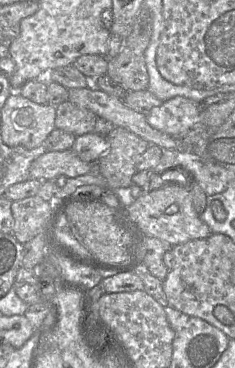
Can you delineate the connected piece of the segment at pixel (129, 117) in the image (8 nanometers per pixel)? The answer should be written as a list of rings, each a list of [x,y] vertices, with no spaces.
[[[92,84],[88,88],[69,90],[68,100],[81,109],[93,112],[98,118],[112,122],[116,127],[122,127],[133,132],[149,144],[156,144],[162,149],[179,149],[179,140],[177,138],[156,130],[149,125],[146,117],[147,113],[137,112],[129,108],[122,98],[110,95]]]

